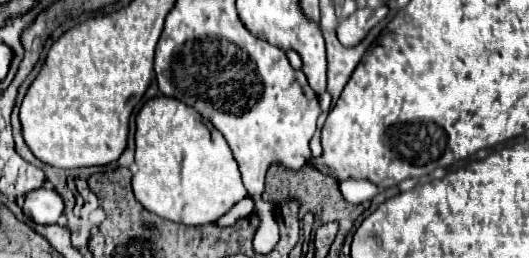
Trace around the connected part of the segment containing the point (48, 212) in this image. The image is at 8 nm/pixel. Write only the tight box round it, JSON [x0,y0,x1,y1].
[23,187,63,225]

